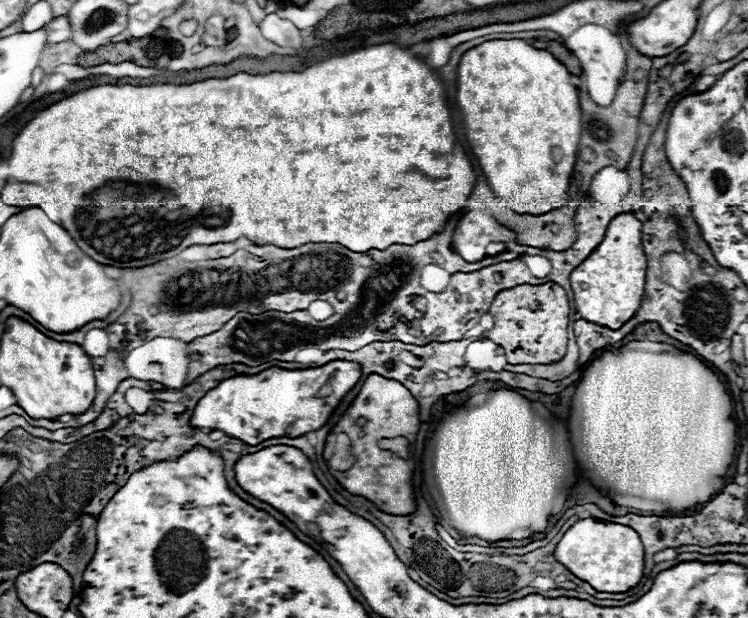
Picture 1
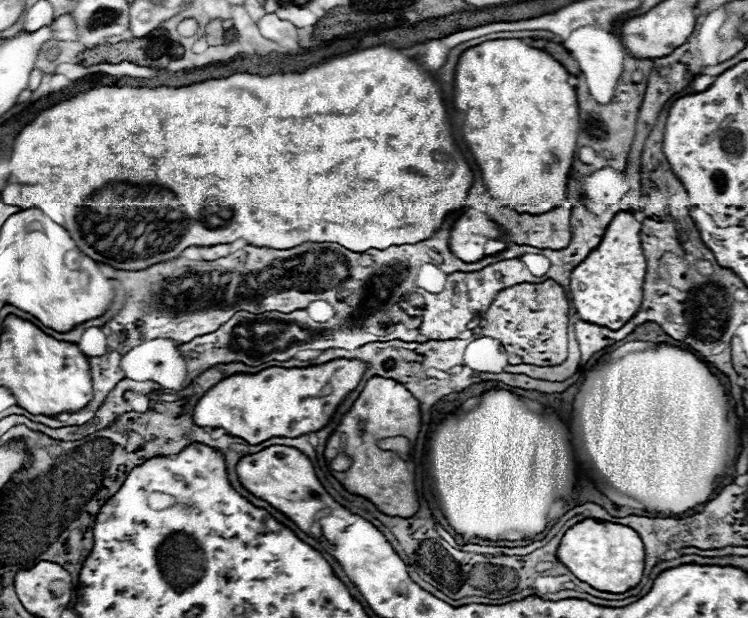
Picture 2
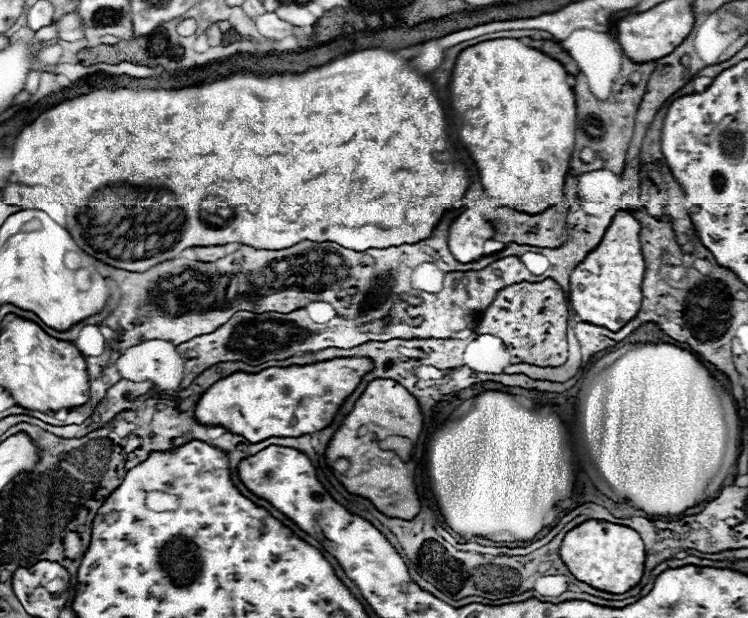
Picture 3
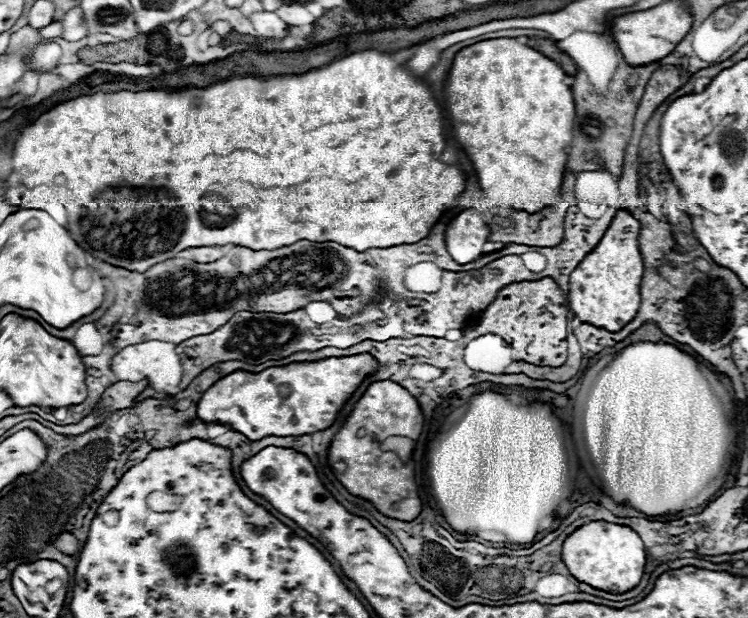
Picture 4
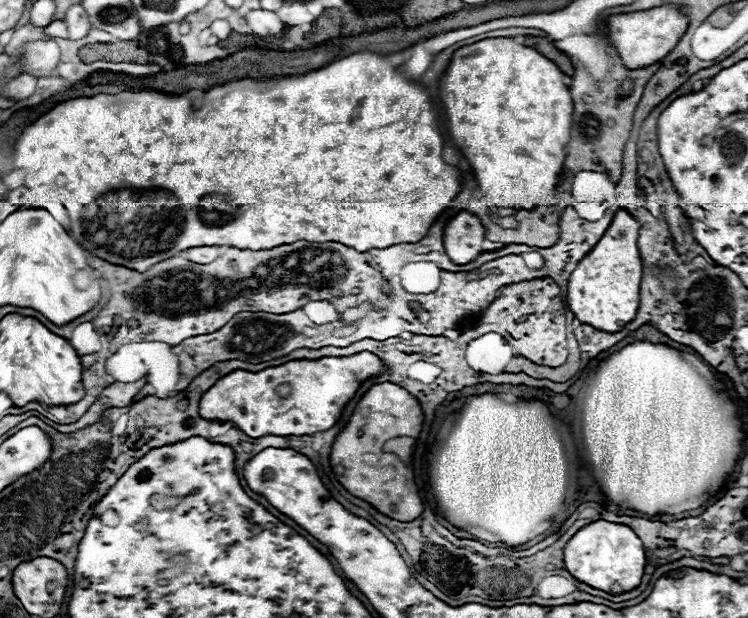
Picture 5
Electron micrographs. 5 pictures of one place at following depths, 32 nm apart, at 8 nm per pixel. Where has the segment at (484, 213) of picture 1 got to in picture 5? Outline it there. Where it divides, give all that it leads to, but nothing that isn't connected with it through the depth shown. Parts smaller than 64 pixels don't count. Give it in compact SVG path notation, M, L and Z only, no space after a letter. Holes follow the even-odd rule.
M472 212L456 214L444 228L444 248L452 262L468 264L482 254L486 228Z

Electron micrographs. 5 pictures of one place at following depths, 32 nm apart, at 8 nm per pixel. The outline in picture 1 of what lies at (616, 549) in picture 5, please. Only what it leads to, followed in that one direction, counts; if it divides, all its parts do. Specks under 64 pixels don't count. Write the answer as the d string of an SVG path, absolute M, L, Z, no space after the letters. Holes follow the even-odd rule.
M598 518L578 520L558 542L554 558L598 592L626 592L640 582L644 570L644 546L640 536L630 526Z

